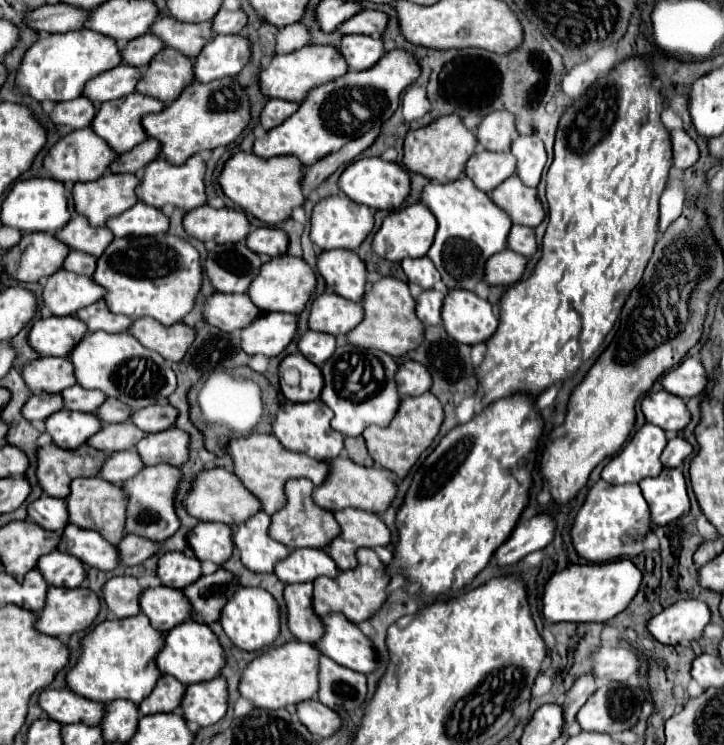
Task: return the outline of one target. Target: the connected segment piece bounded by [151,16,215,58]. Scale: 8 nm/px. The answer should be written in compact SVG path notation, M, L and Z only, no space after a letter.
M171 16L159 18L155 26L151 26L151 34L159 36L165 42L165 46L175 48L181 54L187 54L189 58L195 58L199 50L203 50L203 46L215 36L209 22L187 24Z

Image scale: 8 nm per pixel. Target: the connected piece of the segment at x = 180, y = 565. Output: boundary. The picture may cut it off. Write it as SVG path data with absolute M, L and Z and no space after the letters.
M167 552L159 558L157 576L163 586L183 590L201 576L201 562L183 552Z

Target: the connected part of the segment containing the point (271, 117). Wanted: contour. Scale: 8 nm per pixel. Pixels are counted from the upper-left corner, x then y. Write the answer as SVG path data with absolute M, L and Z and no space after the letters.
M269 100L267 106L261 112L261 124L263 128L271 130L275 126L279 126L285 118L289 118L291 114L295 114L295 110L299 108L299 104L295 102L287 102L287 100Z

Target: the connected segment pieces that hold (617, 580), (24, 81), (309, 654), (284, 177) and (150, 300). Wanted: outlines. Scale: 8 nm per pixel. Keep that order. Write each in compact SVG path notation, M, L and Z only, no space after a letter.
M627 560L607 564L571 564L563 572L551 576L543 594L543 614L551 622L601 622L623 612L641 586L639 568Z
M81 28L81 30L75 30L75 32L65 32L65 34L49 34L47 38L39 38L27 52L25 52L25 58L17 70L17 84L25 86L27 88L27 94L39 102L43 100L57 100L57 102L63 102L63 100L71 100L71 98L77 98L83 94L83 88L87 84L87 80L115 68L121 64L121 46L117 40L113 38L107 38L95 30L89 30L89 28Z
M299 640L287 642L279 648L271 648L263 656L255 658L241 676L239 692L243 698L251 700L257 708L265 710L279 710L289 704L299 704L303 700L309 700L319 690L319 656L321 650L317 650L315 644L305 644Z
M237 152L231 156L219 176L219 184L227 198L231 198L237 206L241 206L243 212L253 214L255 218L277 226L291 218L293 208L303 206L305 194L303 194L303 164L291 156L279 156L263 160L255 154Z
M129 236L115 238L107 246L97 260L93 280L107 288L105 302L115 314L125 314L133 320L149 316L163 326L173 326L193 310L195 298L201 290L203 270L199 252L179 236Z

